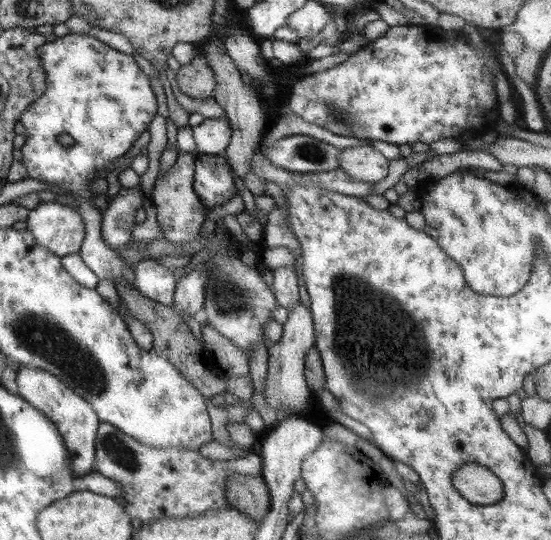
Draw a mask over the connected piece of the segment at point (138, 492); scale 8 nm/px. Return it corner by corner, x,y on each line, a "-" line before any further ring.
100,422
95,439
95,464
92,472
99,472
105,477
111,478
120,485
120,500
128,508
126,512
133,518
140,518
142,523
155,521
162,517
193,517
203,512
214,509
225,509
230,506
226,499
225,480
232,473
258,476
261,474
262,457
253,451
248,456
237,456
228,460
212,460
204,458
197,450
184,450
183,448
152,448
146,446
124,432
116,429
116,426

